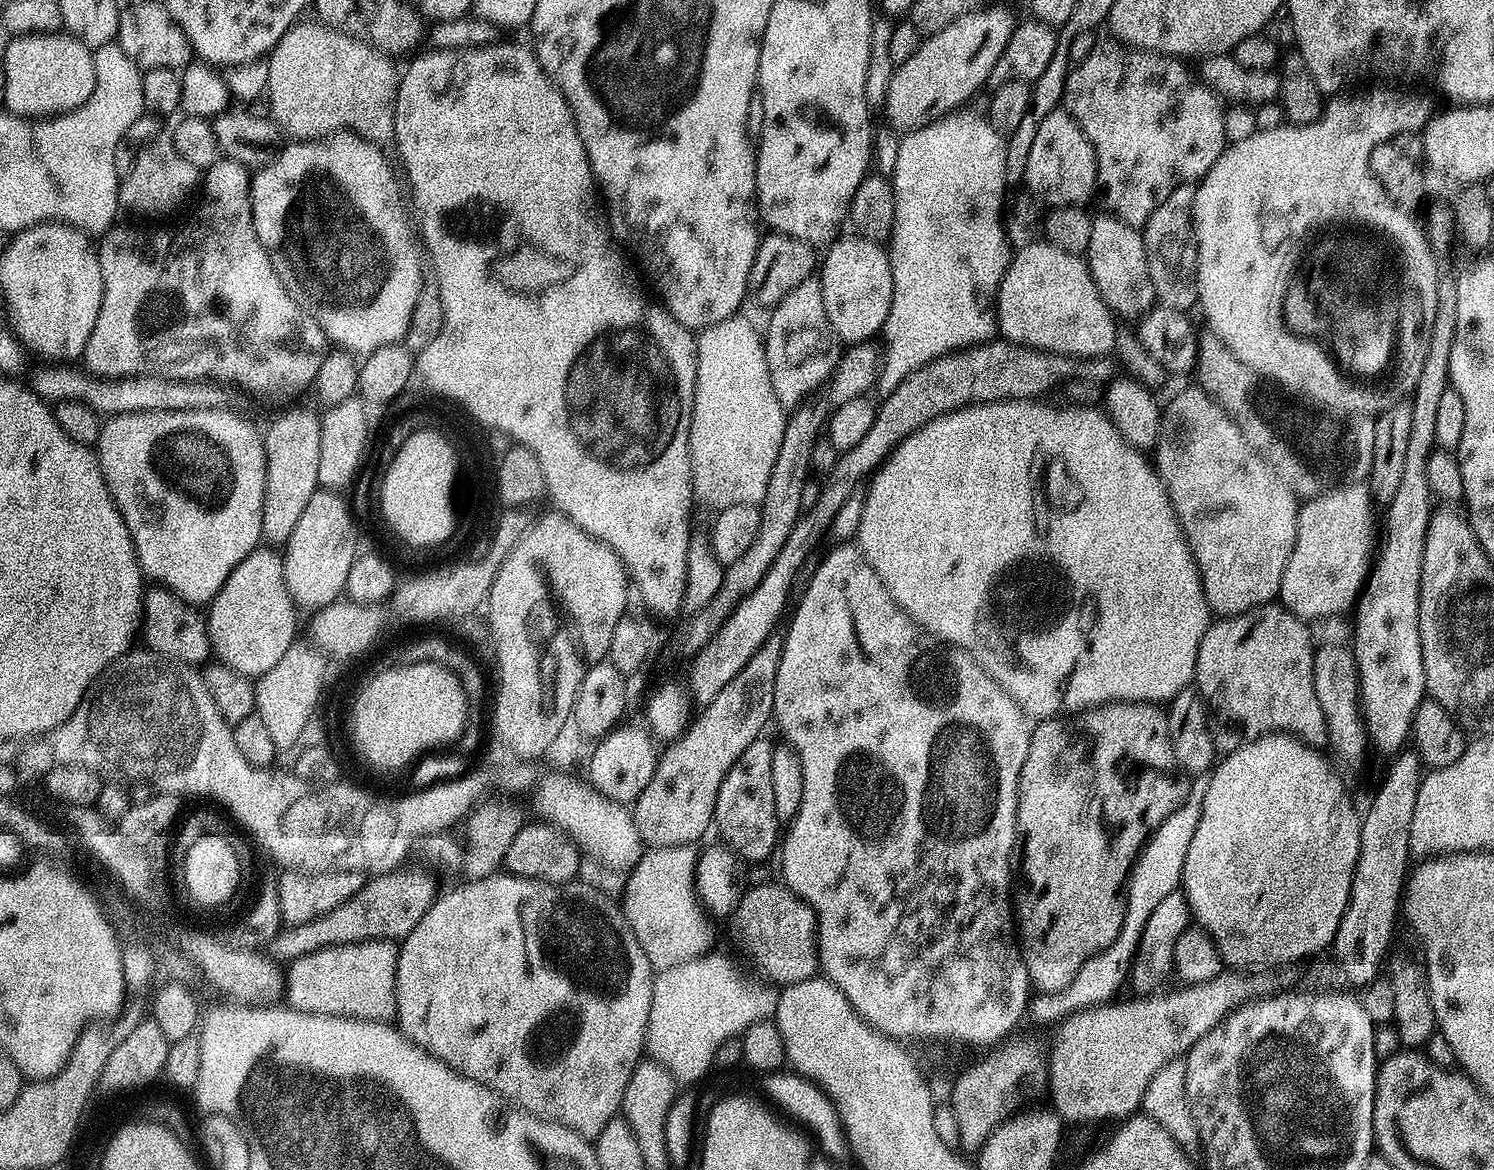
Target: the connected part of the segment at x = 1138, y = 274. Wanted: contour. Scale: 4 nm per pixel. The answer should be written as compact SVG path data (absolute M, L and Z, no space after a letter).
M1097 215L1092 221L1090 246L1086 253L1088 269L1111 312L1120 318L1139 318L1158 304L1154 282L1150 282L1144 237L1141 229L1122 222L1114 215L1103 215Z

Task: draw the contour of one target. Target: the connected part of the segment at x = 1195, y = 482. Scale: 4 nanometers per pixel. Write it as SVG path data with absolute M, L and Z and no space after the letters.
M1198 386L1191 387L1182 389L1169 404L1165 403L1163 405L1162 419L1160 421L1160 441L1156 443L1154 449L1154 467L1160 473L1160 481L1164 483L1164 489L1167 490L1170 502L1174 506L1180 529L1188 540L1188 549L1191 550L1192 557L1196 560L1196 565L1200 571L1200 581L1204 587L1209 608L1220 618L1237 616L1243 612L1249 612L1251 608L1261 608L1264 604L1271 604L1279 597L1282 574L1286 570L1286 562L1294 550L1294 542L1296 541L1298 497L1260 459L1260 455L1246 442L1242 430L1238 430L1236 423L1221 410L1219 404Z

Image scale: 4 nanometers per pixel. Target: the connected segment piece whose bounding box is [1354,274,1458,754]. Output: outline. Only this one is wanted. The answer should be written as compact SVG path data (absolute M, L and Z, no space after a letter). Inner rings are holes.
M1452 274L1441 275L1438 282L1438 306L1434 314L1434 326L1432 333L1428 339L1426 346L1426 358L1419 361L1418 371L1415 373L1418 378L1418 386L1412 391L1410 397L1410 407L1412 413L1410 414L1410 439L1406 445L1406 459L1404 469L1402 470L1402 478L1398 485L1398 491L1394 494L1394 498L1386 506L1385 514L1382 516L1382 535L1378 540L1378 551L1374 556L1374 563L1372 571L1368 574L1368 583L1364 585L1363 592L1360 593L1360 599L1356 601L1354 609L1354 617L1356 616L1356 644L1354 643L1354 655L1356 657L1356 673L1360 676L1360 710L1364 714L1364 723L1368 730L1368 738L1373 749L1377 748L1380 752L1392 752L1396 754L1401 751L1409 743L1412 735L1412 723L1414 722L1414 714L1418 710L1418 706L1426 698L1426 689L1424 683L1426 682L1426 674L1422 666L1422 638L1418 630L1418 602L1420 601L1420 579L1422 578L1422 550L1424 549L1424 535L1428 529L1428 523L1434 511L1434 497L1430 490L1430 478L1426 478L1426 462L1430 462L1430 454L1437 451L1436 439L1436 414L1438 411L1439 402L1442 399L1442 394L1446 394L1446 390L1450 387L1448 383L1448 371L1450 370L1450 346L1454 342L1454 326L1458 322L1458 290L1456 289L1456 277Z

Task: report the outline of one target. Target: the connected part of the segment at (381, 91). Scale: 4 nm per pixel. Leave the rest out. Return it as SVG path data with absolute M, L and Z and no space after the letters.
M297 22L290 30L286 30L286 34L282 34L280 41L266 57L269 66L266 99L272 107L271 119L296 140L318 140L331 132L343 130L356 132L372 144L395 145L396 95L401 77L396 76L393 57L384 55L377 48L371 48L352 36L326 28L319 22L304 23Z

